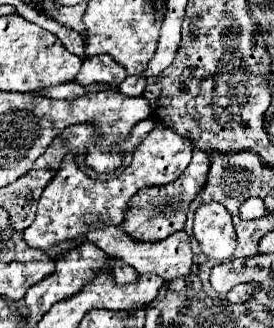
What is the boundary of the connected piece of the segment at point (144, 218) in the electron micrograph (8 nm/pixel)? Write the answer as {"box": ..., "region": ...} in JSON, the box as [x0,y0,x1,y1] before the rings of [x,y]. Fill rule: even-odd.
{"box":[120,147,210,241],"region":[[[194,147],[190,167],[174,183],[168,183],[166,187],[144,187],[142,191],[138,191],[138,195],[134,195],[134,199],[130,199],[130,207],[126,209],[126,219],[120,225],[122,231],[126,231],[126,235],[132,235],[132,239],[136,241],[162,241],[174,231],[182,231],[190,201],[206,185],[208,167],[210,167],[208,155],[198,147]]]}

